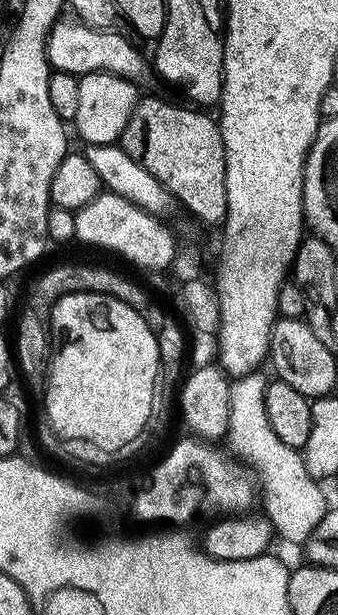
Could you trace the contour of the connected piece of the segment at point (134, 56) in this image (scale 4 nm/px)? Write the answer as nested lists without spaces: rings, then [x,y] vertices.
[[[62,18],[49,32],[46,56],[53,71],[66,71],[78,77],[96,71],[110,71],[134,81],[141,81],[141,78],[151,71],[150,60],[141,56],[140,49],[132,43],[134,40],[128,34],[120,35],[117,29],[89,27],[86,23],[69,19]]]

